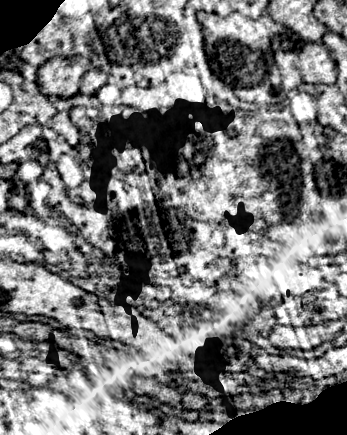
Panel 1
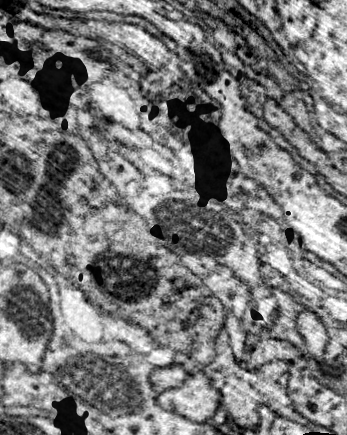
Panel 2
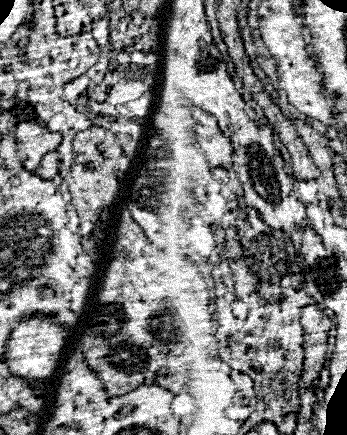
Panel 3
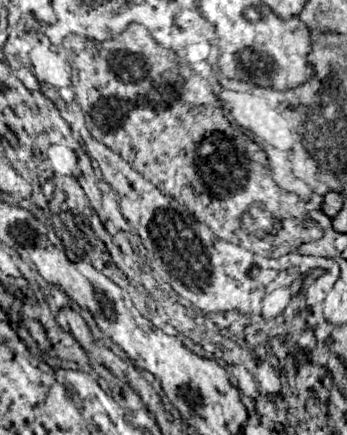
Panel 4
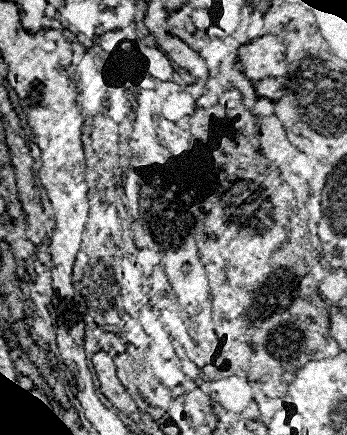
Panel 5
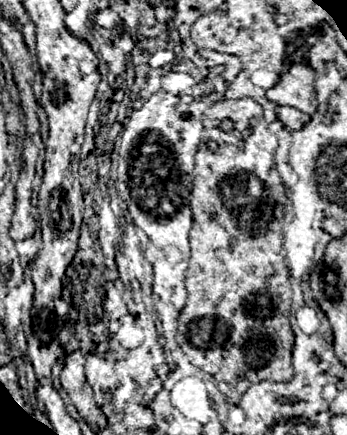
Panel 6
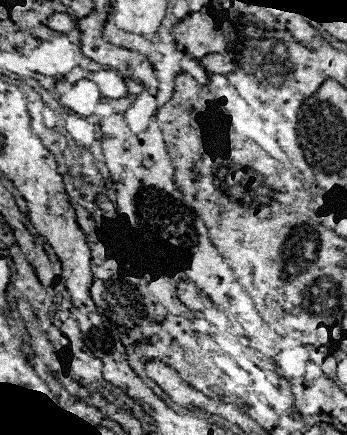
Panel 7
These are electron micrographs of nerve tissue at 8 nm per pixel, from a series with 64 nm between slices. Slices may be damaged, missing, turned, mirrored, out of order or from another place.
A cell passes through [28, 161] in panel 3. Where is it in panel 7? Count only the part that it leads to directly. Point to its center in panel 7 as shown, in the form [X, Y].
[197, 35]

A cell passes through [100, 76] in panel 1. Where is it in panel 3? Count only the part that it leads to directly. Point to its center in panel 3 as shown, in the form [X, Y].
[51, 162]

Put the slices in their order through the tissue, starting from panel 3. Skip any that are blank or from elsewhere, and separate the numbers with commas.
3, 6, 4, 2, 1, 5, 7

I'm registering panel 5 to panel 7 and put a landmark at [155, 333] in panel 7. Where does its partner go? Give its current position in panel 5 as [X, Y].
[113, 321]

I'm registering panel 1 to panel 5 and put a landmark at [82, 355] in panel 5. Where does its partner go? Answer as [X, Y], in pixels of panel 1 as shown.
[264, 353]

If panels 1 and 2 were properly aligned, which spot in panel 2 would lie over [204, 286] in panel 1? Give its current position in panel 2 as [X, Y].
[171, 159]

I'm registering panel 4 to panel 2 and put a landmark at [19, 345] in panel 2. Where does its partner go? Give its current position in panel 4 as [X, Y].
[299, 58]

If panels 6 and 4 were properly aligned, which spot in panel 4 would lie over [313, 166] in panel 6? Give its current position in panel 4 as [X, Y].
[311, 157]

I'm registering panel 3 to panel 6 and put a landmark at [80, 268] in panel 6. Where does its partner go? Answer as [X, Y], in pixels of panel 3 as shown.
[266, 233]

